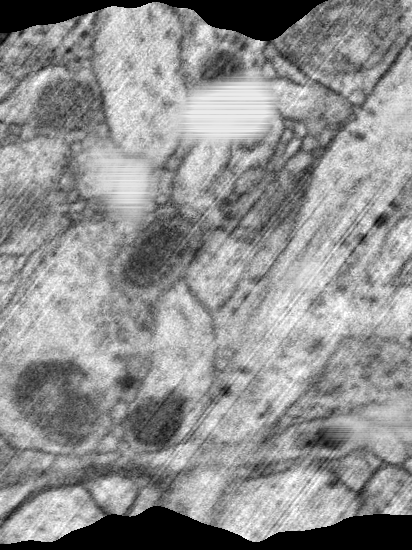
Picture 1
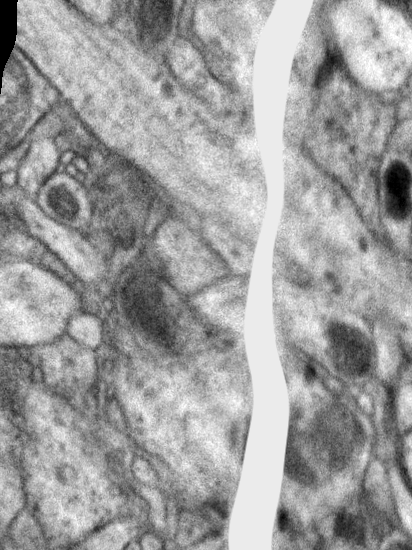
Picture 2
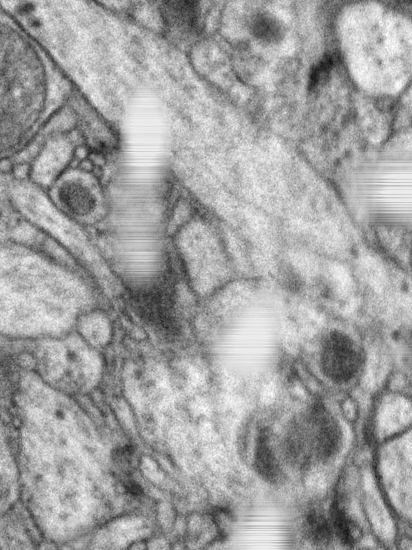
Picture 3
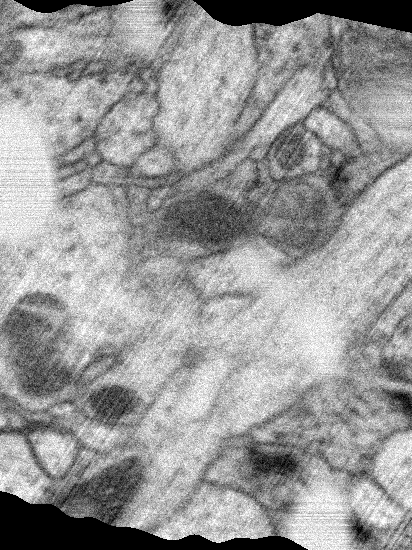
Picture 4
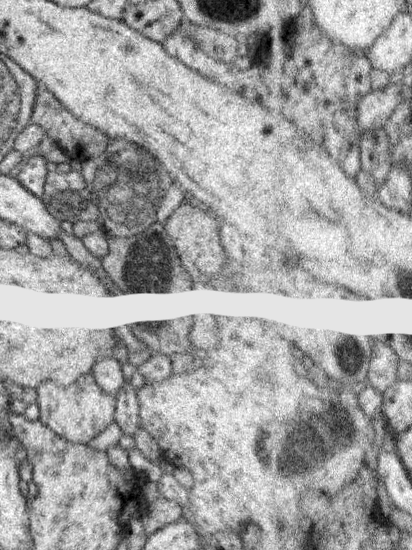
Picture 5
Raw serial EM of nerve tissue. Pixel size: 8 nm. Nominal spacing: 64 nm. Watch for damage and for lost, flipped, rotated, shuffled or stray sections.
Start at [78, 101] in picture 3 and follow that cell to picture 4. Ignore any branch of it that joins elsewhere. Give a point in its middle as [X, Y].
[352, 177]

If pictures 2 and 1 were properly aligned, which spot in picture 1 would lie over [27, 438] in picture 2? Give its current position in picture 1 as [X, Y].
[14, 135]

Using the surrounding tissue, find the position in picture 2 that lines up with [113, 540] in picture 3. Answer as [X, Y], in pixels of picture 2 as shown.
[111, 543]

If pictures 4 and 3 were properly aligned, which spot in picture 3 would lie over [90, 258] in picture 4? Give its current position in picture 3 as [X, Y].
[197, 392]

